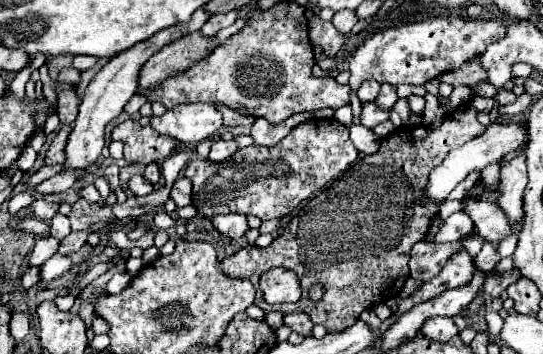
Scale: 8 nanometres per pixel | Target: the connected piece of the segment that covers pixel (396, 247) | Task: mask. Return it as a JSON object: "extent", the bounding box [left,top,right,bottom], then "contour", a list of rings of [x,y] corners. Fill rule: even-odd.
{"extent":[221,104,483,332],"contour":[[[461,104],[459,108],[451,110],[445,118],[443,124],[437,128],[427,128],[427,126],[417,126],[417,138],[415,138],[415,128],[413,126],[403,126],[397,128],[391,136],[381,140],[379,152],[373,156],[363,156],[359,158],[337,182],[327,186],[325,190],[317,192],[313,198],[301,204],[297,214],[291,218],[287,228],[283,230],[281,236],[277,236],[271,246],[267,248],[257,248],[257,246],[245,246],[239,252],[227,256],[221,262],[221,268],[225,276],[229,278],[247,278],[253,282],[257,290],[255,304],[263,308],[265,312],[279,310],[283,314],[291,312],[305,312],[313,320],[313,324],[323,324],[327,332],[341,332],[349,326],[353,326],[361,312],[367,308],[373,308],[379,302],[385,302],[389,298],[395,298],[405,280],[409,278],[409,252],[411,246],[425,240],[431,220],[437,216],[439,206],[423,196],[423,188],[429,180],[429,172],[443,162],[443,158],[449,154],[449,150],[463,146],[471,138],[477,138],[483,134],[483,126],[477,122],[477,110],[473,104]],[[283,266],[287,270],[295,270],[301,278],[301,300],[297,304],[267,304],[263,300],[263,294],[259,290],[259,278],[263,272],[269,268]],[[321,282],[325,286],[325,294],[321,302],[309,300],[307,290],[315,284]]]}

